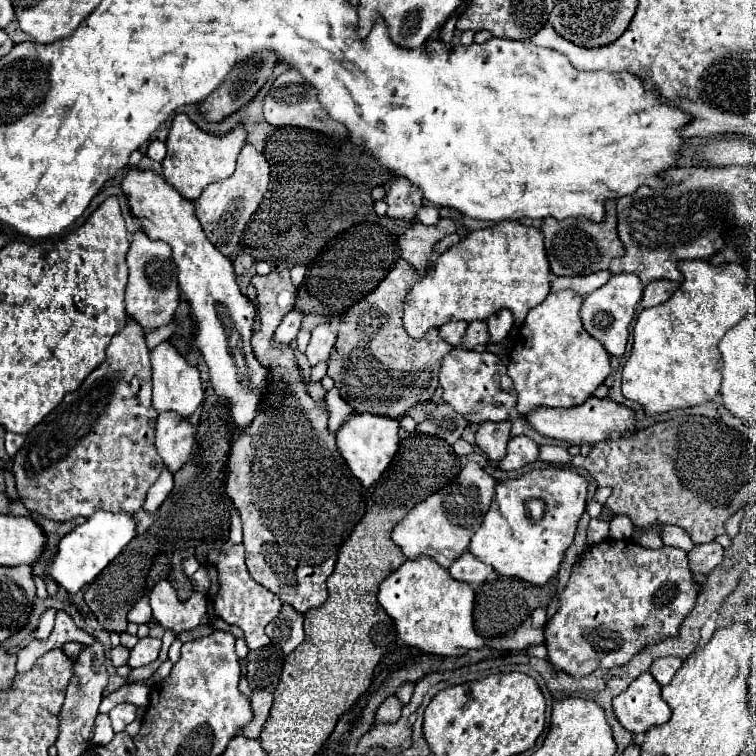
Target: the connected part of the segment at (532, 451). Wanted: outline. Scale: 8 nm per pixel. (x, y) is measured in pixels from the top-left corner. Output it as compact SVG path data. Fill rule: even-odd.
M520 435L508 443L508 451L504 459L498 463L498 467L504 471L514 471L528 463L534 463L536 459L538 459L538 445L530 437Z

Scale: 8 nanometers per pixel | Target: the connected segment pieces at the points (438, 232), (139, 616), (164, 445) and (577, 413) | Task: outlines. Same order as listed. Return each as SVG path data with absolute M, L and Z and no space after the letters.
M442 219L438 225L426 227L426 225L412 225L408 227L400 237L398 245L402 249L402 257L418 269L418 273L428 271L428 255L432 253L432 247L444 237L456 231L456 223L452 219Z
M144 595L138 601L138 605L134 605L134 609L128 613L128 621L142 625L142 623L150 623L150 619L152 619L152 609L150 609L150 603L148 603L148 595Z
M160 413L156 421L156 449L170 473L188 463L194 449L194 427L176 413Z
M590 397L580 407L568 407L568 409L544 407L544 409L536 409L536 411L528 413L528 421L538 433L542 433L546 437L568 441L572 445L580 445L580 443L594 445L598 441L606 441L610 431L620 433L620 435L624 431L634 431L634 413L628 407L622 407L622 405L618 405L610 399L596 399L596 397Z

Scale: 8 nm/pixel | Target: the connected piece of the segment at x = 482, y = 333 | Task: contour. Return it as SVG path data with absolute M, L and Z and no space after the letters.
M474 321L468 325L466 329L466 335L462 337L460 341L460 347L462 349L474 349L476 345L482 345L482 343L488 343L488 333L486 333L486 323L484 321Z

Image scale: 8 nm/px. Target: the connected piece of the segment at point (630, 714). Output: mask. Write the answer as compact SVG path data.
M648 671L636 677L630 687L614 699L614 713L618 723L630 733L646 733L670 719L670 707L660 697L660 685Z

